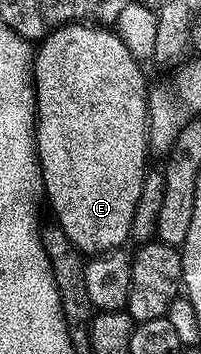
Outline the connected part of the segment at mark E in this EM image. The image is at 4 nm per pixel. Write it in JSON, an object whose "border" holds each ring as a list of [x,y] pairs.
{"border":[[[72,22],[63,27],[47,33],[38,45],[33,56],[33,79],[35,81],[35,152],[39,156],[39,169],[43,175],[43,190],[46,203],[51,203],[55,211],[54,223],[79,247],[84,254],[106,254],[124,247],[131,235],[131,223],[133,222],[133,206],[137,206],[137,197],[141,194],[143,177],[149,171],[147,156],[147,93],[149,83],[143,77],[144,65],[129,54],[129,46],[118,34],[107,26],[92,26],[87,22]]]}

